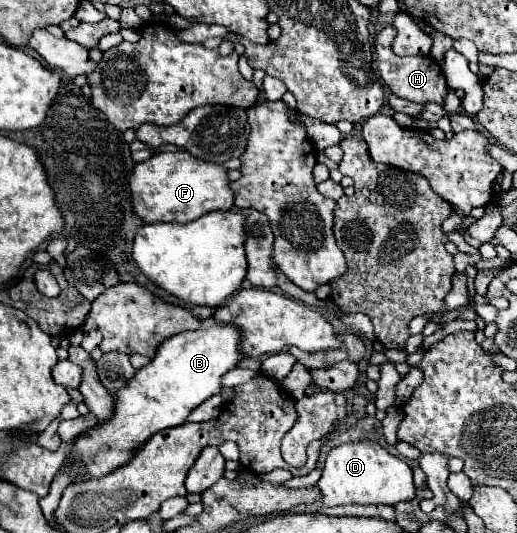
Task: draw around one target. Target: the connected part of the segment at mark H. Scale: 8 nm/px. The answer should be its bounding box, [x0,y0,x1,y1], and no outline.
[375,25,449,103]

